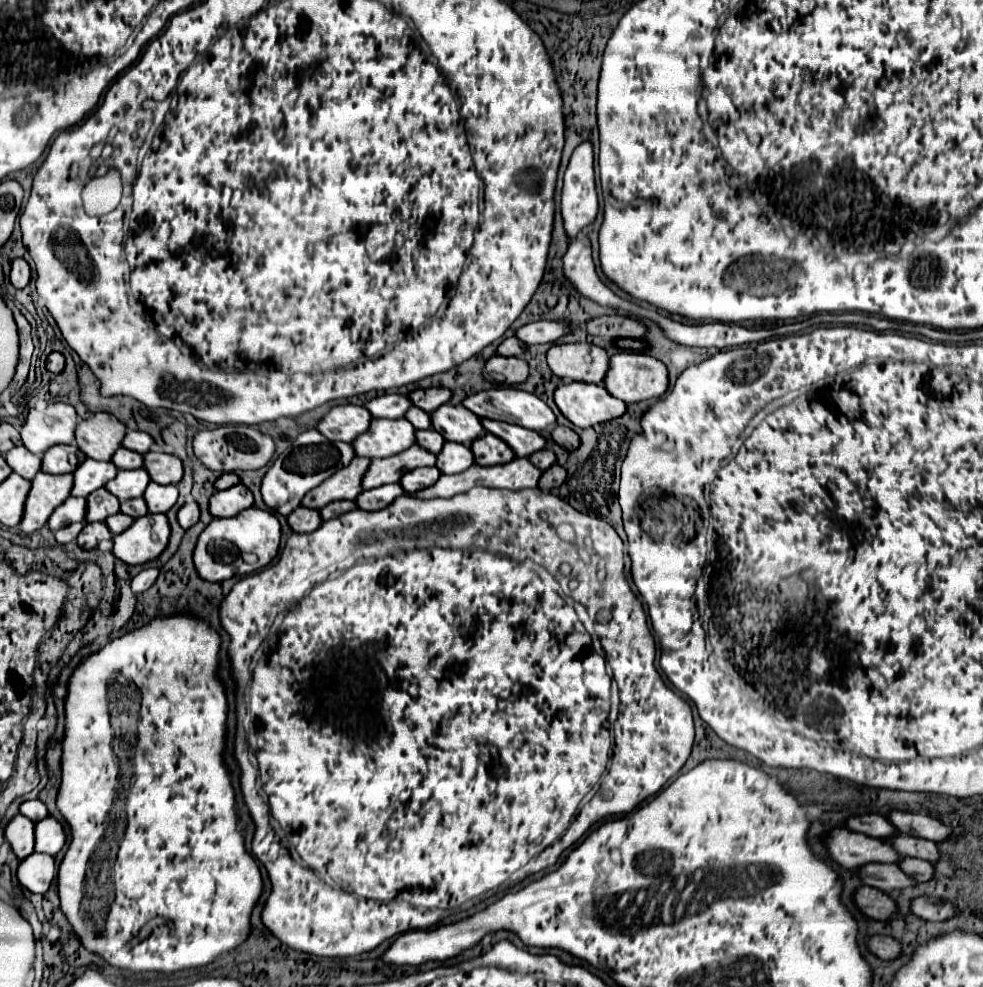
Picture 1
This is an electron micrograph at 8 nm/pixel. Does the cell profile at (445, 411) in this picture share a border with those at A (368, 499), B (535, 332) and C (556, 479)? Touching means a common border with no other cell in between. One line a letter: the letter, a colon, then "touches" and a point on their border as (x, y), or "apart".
A: apart
B: apart
C: apart

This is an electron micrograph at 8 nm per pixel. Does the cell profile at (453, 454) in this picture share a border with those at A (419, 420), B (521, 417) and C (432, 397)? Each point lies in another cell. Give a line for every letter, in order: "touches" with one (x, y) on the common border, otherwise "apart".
A: apart
B: apart
C: apart

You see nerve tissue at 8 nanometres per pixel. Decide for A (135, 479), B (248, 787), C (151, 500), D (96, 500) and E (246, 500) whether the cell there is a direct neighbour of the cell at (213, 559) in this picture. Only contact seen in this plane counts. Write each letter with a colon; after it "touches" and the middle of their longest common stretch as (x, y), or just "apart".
A: apart
B: touches (253, 572)
C: apart
D: apart
E: touches (235, 515)

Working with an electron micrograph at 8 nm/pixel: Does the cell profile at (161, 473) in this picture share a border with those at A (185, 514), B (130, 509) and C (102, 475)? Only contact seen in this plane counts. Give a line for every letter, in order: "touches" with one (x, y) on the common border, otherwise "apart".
A: apart
B: apart
C: apart

